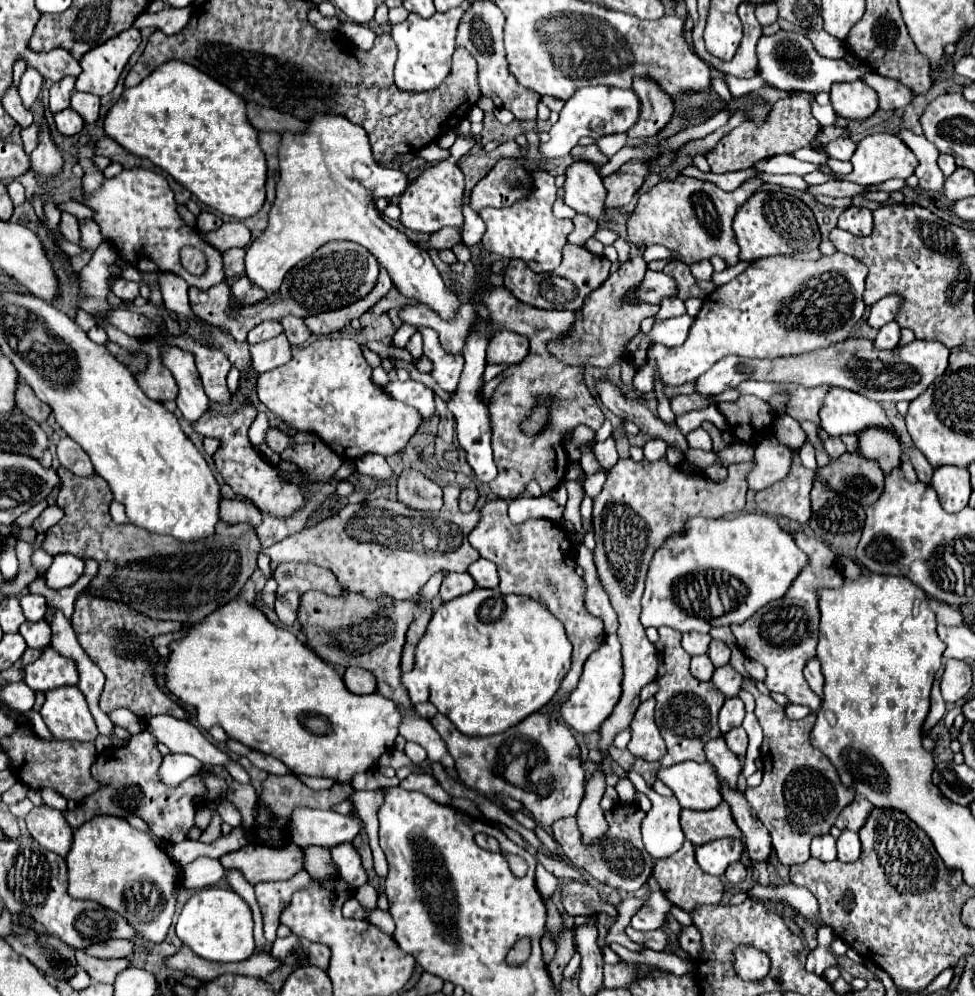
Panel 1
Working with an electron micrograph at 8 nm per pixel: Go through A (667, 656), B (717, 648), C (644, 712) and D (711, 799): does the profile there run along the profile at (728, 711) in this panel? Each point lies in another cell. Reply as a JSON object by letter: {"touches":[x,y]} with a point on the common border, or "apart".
{"A":{"touches":[717,717]},"B":"apart","C":"apart","D":"apart"}

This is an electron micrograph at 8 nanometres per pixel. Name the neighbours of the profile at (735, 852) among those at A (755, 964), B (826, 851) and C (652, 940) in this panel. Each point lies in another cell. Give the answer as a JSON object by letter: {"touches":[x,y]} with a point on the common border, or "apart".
{"A":"apart","B":"apart","C":"apart"}

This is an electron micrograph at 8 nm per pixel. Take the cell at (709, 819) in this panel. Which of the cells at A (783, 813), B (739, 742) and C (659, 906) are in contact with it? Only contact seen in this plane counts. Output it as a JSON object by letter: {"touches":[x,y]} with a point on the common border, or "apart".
{"A":"apart","B":"apart","C":"apart"}

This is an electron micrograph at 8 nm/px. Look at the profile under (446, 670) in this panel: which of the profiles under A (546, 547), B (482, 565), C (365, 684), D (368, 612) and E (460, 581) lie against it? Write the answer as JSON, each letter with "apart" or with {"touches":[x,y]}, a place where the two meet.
{"A":{"touches":[559,621]},"B":{"touches":[486,587]},"C":"apart","D":{"touches":[407,690]},"E":{"touches":[460,595]}}

